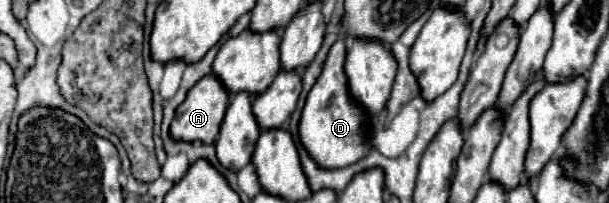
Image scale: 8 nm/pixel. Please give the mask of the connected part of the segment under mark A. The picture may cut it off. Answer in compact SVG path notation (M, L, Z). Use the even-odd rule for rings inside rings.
M214 74L204 76L202 80L198 80L190 88L186 100L178 106L176 118L170 126L170 136L174 140L186 140L186 142L194 142L194 140L200 140L200 142L206 142L206 144L214 142L218 138L220 124L222 124L226 108L228 108L228 100L230 100L230 94L224 88L224 84Z

